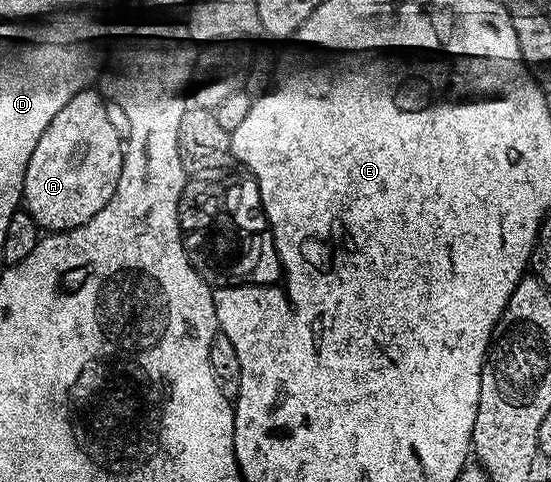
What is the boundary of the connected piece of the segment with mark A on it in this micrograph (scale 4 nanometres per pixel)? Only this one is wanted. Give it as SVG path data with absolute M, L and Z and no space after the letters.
M89 88L75 94L62 108L62 112L58 112L58 116L46 124L46 132L42 132L42 140L38 140L34 156L30 156L30 164L26 164L22 206L41 231L63 232L85 226L95 214L106 208L110 196L114 196L118 188L124 147L118 132L114 132L114 128L110 128L110 120L106 120L105 99L94 91Z

